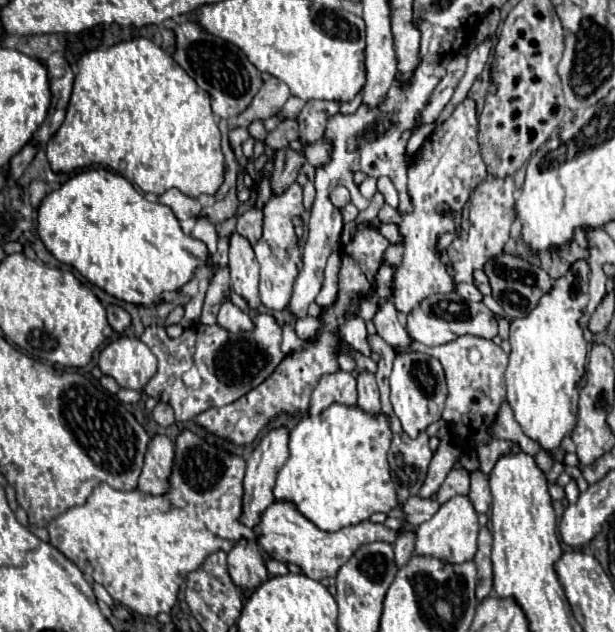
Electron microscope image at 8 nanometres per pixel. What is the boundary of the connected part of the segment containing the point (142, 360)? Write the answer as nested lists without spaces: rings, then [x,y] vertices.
[[[118,338],[110,342],[98,360],[98,368],[104,376],[112,376],[120,388],[142,392],[150,376],[154,376],[156,356],[138,338]]]

